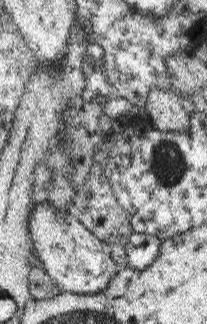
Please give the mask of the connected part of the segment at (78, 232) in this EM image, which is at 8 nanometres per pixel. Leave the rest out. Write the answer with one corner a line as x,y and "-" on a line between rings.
37,199
28,218
28,227
35,262
45,268
61,292
98,294
108,289
118,265
104,249
102,240
86,229
76,214
54,210
46,201

